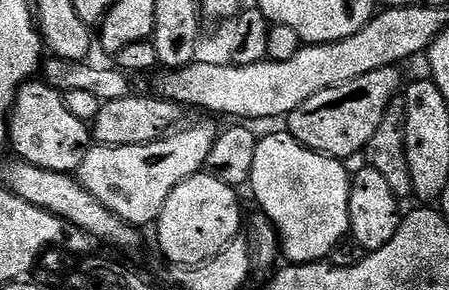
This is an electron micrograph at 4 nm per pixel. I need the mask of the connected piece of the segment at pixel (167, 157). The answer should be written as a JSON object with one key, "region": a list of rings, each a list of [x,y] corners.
{"region":[[[198,121],[187,129],[181,129],[139,145],[91,144],[76,176],[89,193],[96,195],[96,199],[108,207],[108,211],[120,215],[120,219],[129,225],[153,226],[174,188],[207,168],[206,160],[212,151],[212,143],[220,132],[219,126],[210,121]]]}

